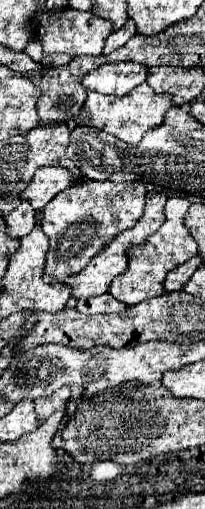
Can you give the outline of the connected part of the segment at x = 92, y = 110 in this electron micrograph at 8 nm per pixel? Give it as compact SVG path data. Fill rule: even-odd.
M143 82L131 94L121 96L121 98L109 96L109 94L97 94L91 90L83 106L89 110L89 126L105 130L131 146L137 146L145 132L161 126L169 106L173 106L173 100L169 98L169 94L153 92L153 88L147 82Z

